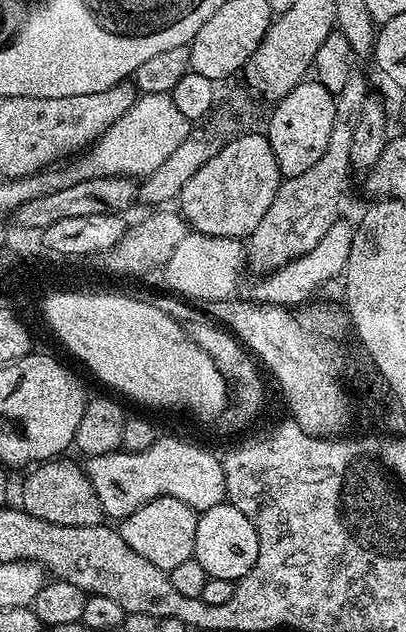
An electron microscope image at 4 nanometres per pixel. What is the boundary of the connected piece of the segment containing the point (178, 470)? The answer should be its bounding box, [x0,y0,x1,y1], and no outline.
[85,435,227,522]

